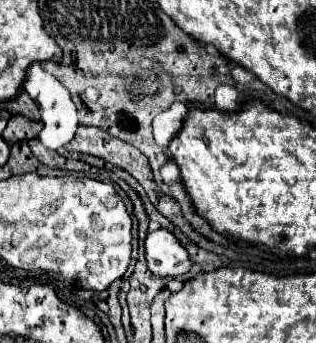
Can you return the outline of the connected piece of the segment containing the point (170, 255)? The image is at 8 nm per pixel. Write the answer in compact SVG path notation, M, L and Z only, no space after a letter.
M157 229L145 239L149 271L157 277L179 277L191 269L191 259L181 241L167 229Z

